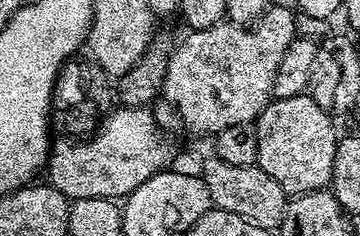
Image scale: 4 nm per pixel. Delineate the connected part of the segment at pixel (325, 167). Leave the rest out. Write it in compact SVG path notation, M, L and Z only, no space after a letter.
M307 93L269 102L254 123L258 132L256 165L266 172L266 176L274 176L274 180L282 184L285 194L289 196L325 189L332 180L338 141L338 133L332 127L332 122L333 115L318 108Z

